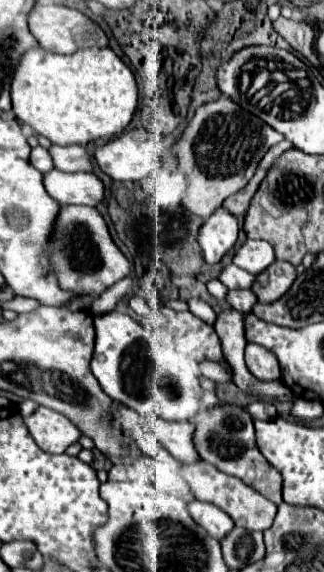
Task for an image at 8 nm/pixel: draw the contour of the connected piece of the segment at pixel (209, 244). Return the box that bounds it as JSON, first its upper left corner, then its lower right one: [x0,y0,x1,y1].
[198,209,238,265]

